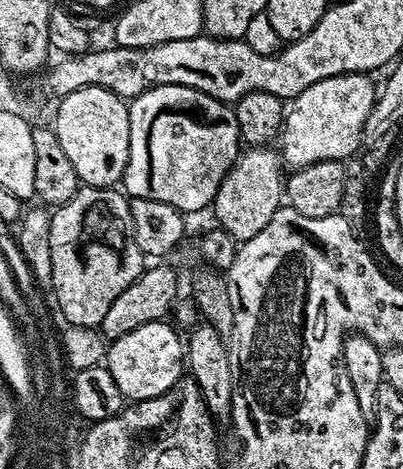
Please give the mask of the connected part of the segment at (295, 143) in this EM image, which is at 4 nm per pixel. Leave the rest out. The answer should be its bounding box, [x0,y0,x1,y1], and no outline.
[278,74,378,168]

